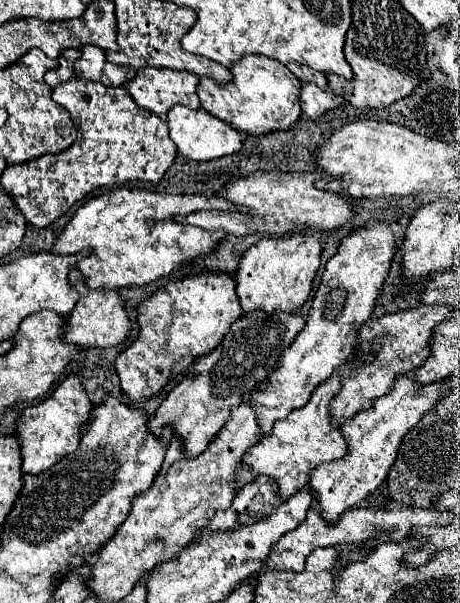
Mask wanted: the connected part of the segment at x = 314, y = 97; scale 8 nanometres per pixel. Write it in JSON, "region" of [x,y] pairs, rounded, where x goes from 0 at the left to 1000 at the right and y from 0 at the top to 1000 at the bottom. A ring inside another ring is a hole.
{"region":[[[676,136],[659,139],[654,179],[659,179],[659,189],[676,199],[689,199],[698,189],[737,179],[746,169],[750,166],[737,156],[724,156],[720,149],[698,149],[693,143],[685,143]]]}

